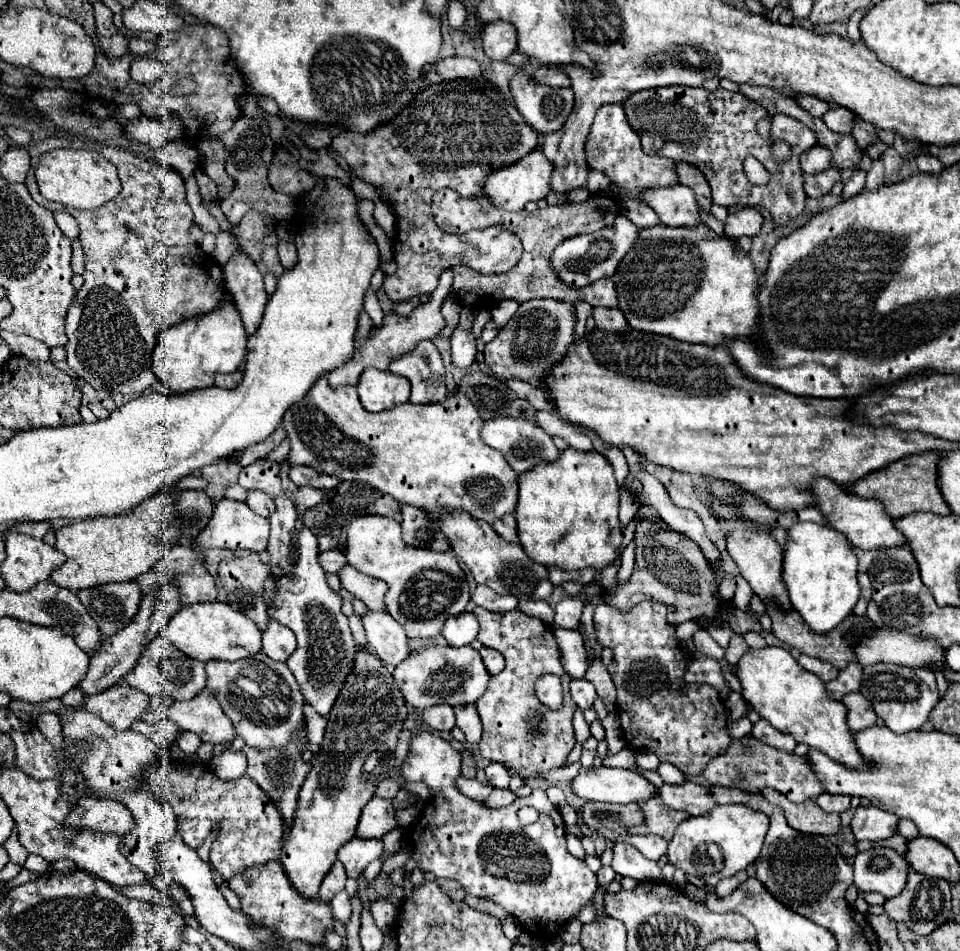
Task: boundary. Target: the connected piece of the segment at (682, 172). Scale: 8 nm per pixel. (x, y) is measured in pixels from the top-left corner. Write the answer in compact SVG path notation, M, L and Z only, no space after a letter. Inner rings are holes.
M676 162L676 172L678 172L678 180L692 188L694 190L694 196L698 200L698 204L710 212L710 206L712 206L712 198L710 198L710 188L708 188L708 182L704 180L704 174L692 166L692 164L684 164L684 162Z

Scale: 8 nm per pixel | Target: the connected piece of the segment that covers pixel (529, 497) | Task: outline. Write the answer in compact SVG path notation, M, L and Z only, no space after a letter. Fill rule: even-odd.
M566 448L552 464L536 464L532 472L518 476L518 506L514 510L518 524L518 538L524 552L544 566L558 566L562 570L596 568L602 570L618 558L620 524L618 524L620 492L610 462L598 452L580 452Z

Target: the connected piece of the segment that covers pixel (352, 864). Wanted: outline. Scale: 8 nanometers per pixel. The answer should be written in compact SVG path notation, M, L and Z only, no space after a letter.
M354 836L338 850L338 860L344 864L348 878L356 880L372 860L380 858L382 848L382 840L362 840Z

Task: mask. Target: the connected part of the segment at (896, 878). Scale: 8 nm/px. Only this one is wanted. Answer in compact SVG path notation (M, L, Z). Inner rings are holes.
M872 848L854 858L854 886L860 892L898 896L908 880L906 860L892 848Z

